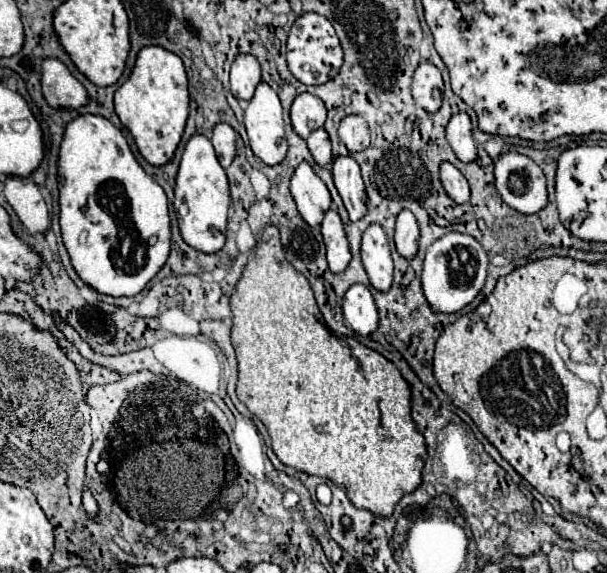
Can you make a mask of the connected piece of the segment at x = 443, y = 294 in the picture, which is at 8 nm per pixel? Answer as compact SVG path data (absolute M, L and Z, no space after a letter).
M455 231L449 235L443 235L425 251L423 275L421 275L421 287L423 287L425 299L435 311L441 311L441 313L461 311L483 289L487 265L489 265L487 253L475 237L455 233Z

